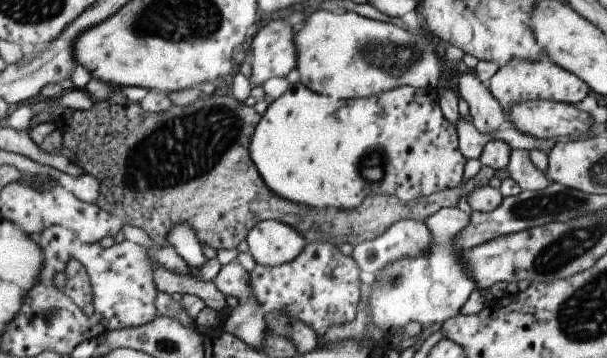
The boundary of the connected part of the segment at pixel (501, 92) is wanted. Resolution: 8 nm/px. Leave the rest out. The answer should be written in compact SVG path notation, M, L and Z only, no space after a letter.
M544 56L540 59L519 60L499 66L486 85L504 110L511 107L512 103L536 99L573 105L590 94L590 89L585 82Z

